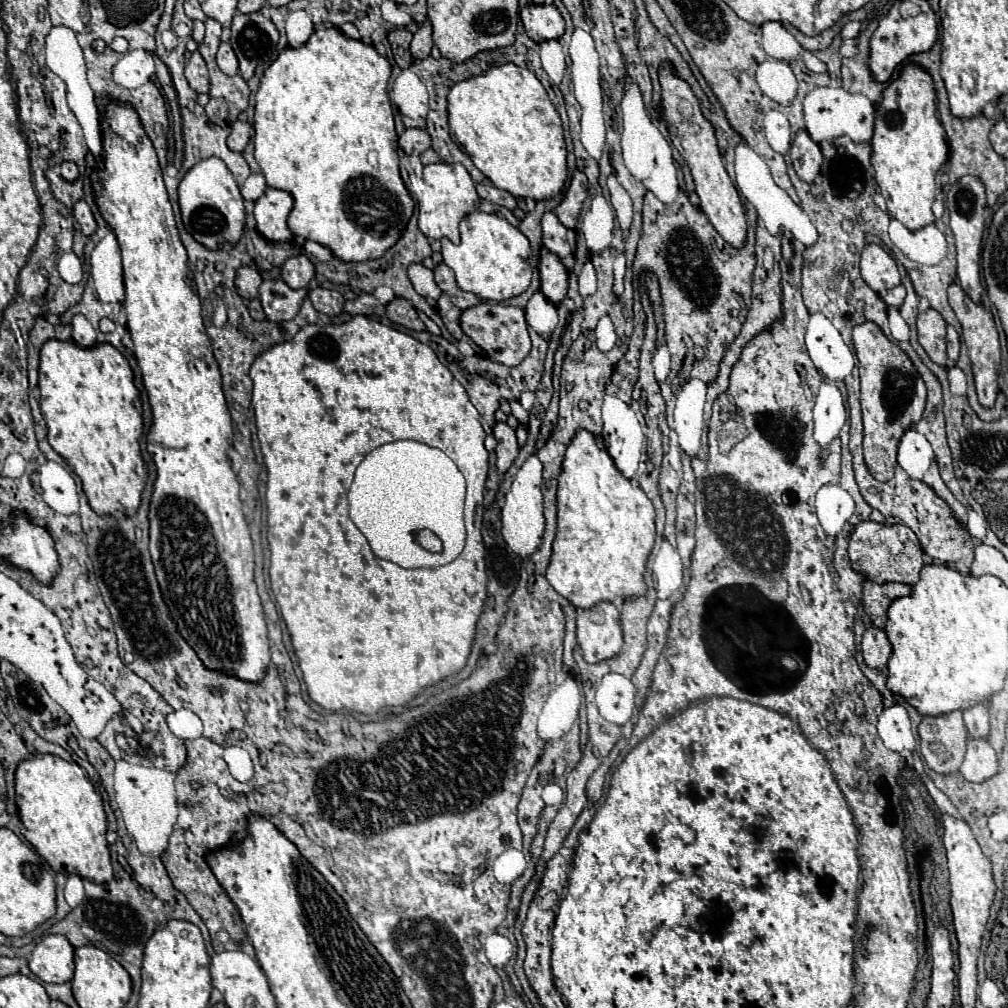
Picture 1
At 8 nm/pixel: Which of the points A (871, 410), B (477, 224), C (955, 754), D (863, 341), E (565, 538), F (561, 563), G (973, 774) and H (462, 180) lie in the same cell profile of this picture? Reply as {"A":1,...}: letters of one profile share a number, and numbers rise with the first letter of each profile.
{"A":1,"B":2,"C":3,"D":1,"E":4,"F":4,"G":5,"H":6}

